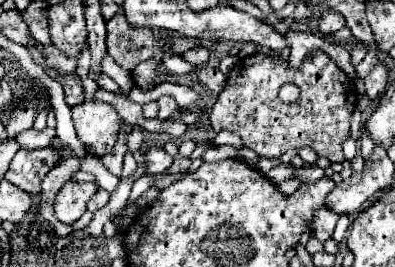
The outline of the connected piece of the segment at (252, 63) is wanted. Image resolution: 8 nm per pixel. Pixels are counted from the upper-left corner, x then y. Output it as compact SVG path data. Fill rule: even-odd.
M322 51L312 53L314 61L304 61L304 65L298 71L288 69L284 63L272 61L268 55L256 53L238 59L238 63L232 67L226 79L226 87L218 95L212 111L210 111L210 125L216 133L222 129L238 133L244 141L246 147L256 151L260 157L266 159L278 159L290 149L300 149L300 147L312 147L318 155L330 159L330 163L342 163L342 143L350 137L350 117L356 109L356 85L354 81ZM284 83L294 83L300 87L300 101L296 105L286 105L278 99L278 89Z

